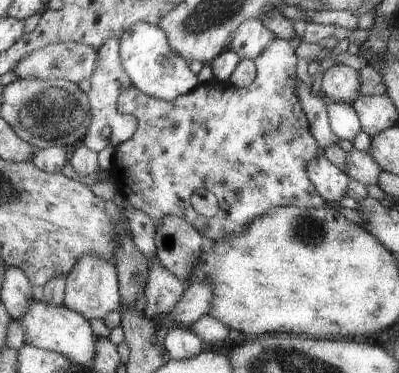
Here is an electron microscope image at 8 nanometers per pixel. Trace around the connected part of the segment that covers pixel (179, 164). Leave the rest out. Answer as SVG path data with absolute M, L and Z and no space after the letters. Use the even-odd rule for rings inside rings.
M275 37L254 62L257 76L247 87L238 88L211 79L173 101L149 97L133 86L117 97L117 111L137 118L135 133L120 143L114 153L110 175L118 191L131 207L147 213L156 227L171 215L185 219L204 237L202 251L211 251L215 241L241 235L249 229L255 217L265 215L275 207L295 206L303 209L327 205L307 177L307 163L317 157L319 147L311 135L299 95L297 91L293 93L293 83L297 85L295 47L291 41ZM197 189L207 189L217 197L217 215L203 217L195 211L191 196Z

